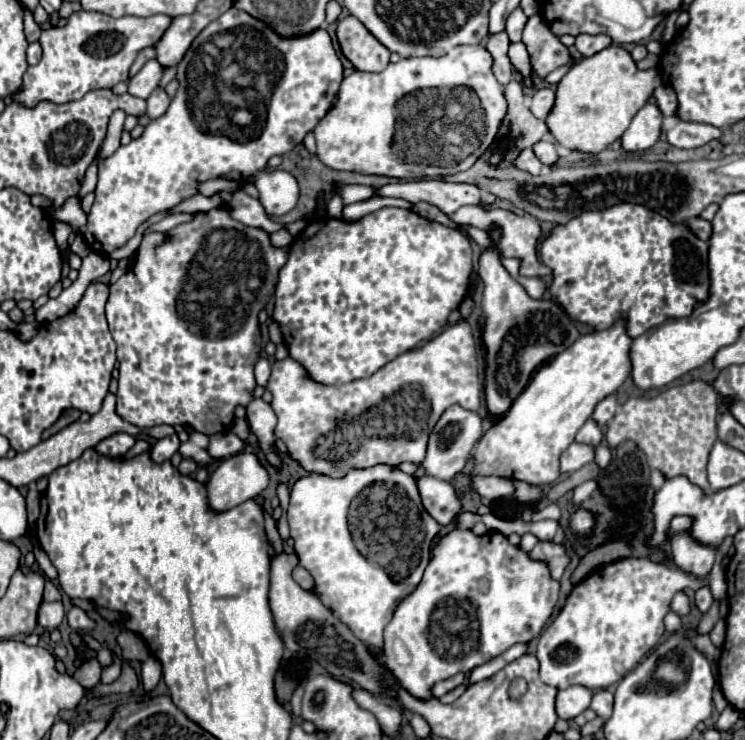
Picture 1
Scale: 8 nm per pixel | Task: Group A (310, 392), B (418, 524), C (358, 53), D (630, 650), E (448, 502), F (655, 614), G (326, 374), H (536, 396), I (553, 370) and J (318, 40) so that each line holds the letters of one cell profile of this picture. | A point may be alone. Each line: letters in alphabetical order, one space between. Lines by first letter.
A
B
C
D F
E
G
H I
J

